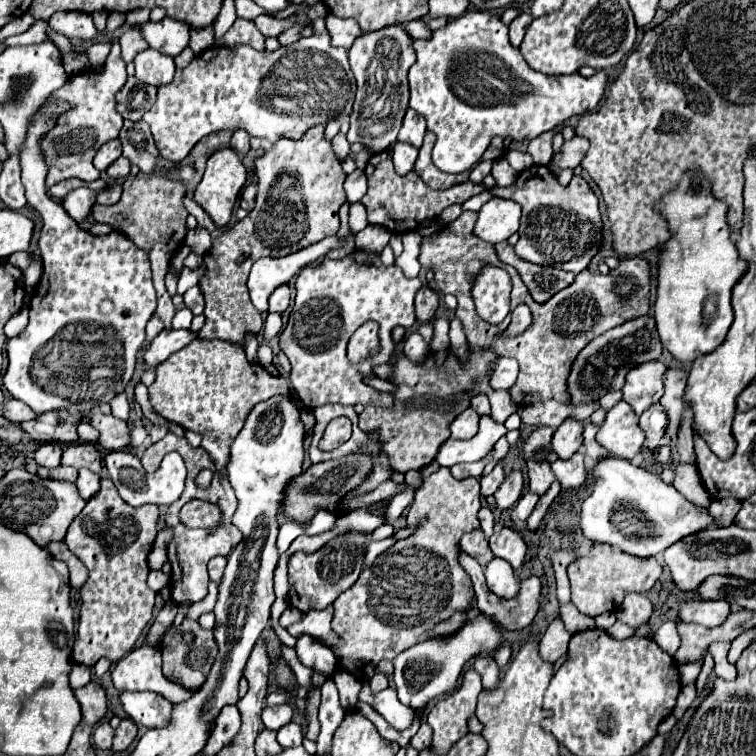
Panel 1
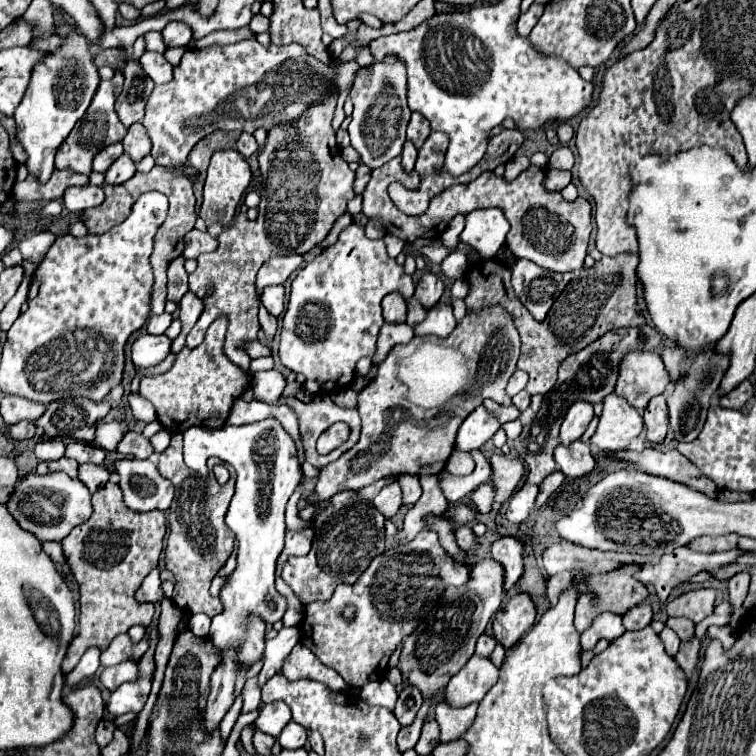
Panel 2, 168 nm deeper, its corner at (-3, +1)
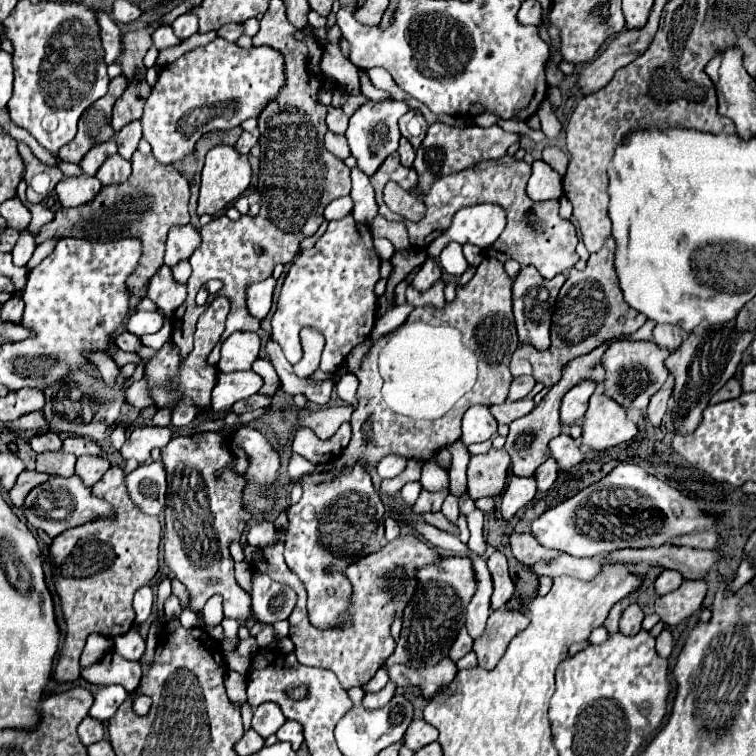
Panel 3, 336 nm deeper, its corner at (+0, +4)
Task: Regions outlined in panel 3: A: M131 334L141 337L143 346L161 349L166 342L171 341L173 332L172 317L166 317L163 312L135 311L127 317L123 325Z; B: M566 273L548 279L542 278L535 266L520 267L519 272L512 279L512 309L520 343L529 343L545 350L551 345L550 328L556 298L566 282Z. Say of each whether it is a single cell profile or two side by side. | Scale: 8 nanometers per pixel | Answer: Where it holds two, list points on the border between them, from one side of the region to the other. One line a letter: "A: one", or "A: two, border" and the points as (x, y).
A: two, border (166, 317), (162, 326), (156, 331), (139, 336)
B: one

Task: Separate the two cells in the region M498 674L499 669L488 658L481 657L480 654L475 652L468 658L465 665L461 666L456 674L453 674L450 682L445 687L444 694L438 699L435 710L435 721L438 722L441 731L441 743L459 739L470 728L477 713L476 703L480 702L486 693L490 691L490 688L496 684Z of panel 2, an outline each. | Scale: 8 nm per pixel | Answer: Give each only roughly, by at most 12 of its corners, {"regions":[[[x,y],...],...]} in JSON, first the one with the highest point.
{"regions":[[[474,652],[446,685],[447,703],[480,702],[499,669]],[[443,694],[435,721],[440,742],[459,739],[476,717],[477,704],[452,707]]]}

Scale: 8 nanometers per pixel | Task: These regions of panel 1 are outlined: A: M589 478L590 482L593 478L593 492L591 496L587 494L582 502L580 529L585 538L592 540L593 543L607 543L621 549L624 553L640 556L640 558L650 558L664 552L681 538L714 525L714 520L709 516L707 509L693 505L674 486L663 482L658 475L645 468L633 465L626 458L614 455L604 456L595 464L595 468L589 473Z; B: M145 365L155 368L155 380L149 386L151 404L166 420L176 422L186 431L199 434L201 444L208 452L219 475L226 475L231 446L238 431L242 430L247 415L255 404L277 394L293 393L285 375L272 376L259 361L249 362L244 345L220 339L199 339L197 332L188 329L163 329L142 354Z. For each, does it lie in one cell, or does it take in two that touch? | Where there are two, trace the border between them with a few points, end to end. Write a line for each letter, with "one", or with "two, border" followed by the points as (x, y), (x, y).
A: one
B: two, border (198, 339), (193, 339), (181, 349), (171, 353), (155, 368)

